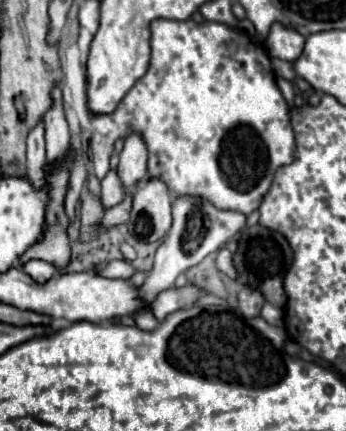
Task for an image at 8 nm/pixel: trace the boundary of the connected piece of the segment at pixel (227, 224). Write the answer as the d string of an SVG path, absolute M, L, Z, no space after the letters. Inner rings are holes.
M178 197L172 203L172 217L172 227L156 251L154 267L150 269L148 279L140 287L142 293L146 293L146 297L154 297L158 289L168 289L170 285L174 285L180 273L198 265L206 255L214 253L216 249L222 249L238 231L246 227L246 215L238 211L216 209L210 201L202 197Z

